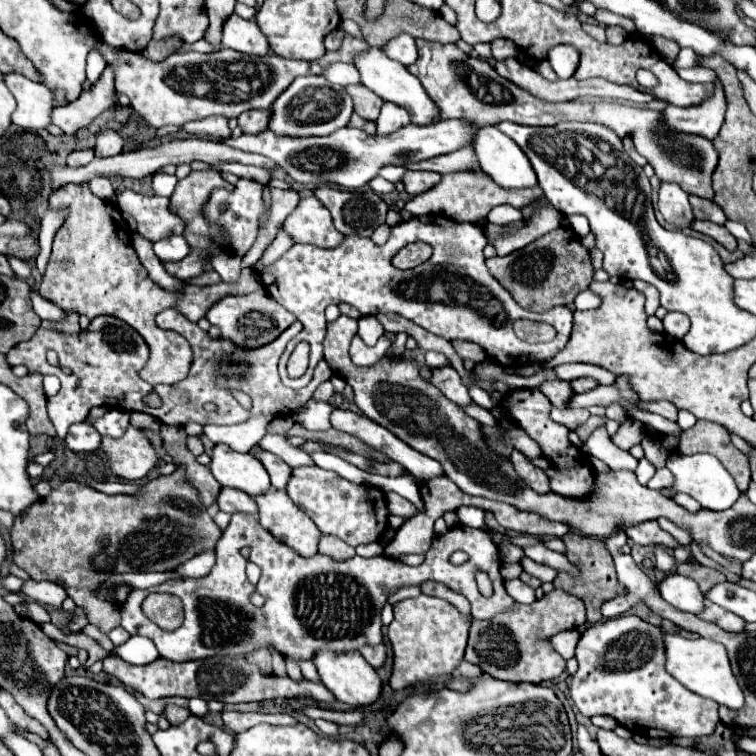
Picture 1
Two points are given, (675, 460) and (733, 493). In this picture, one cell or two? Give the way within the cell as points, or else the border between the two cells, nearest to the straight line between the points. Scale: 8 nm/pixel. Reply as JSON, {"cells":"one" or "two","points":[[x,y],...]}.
{"cells":"one","points":[[705,475]]}

